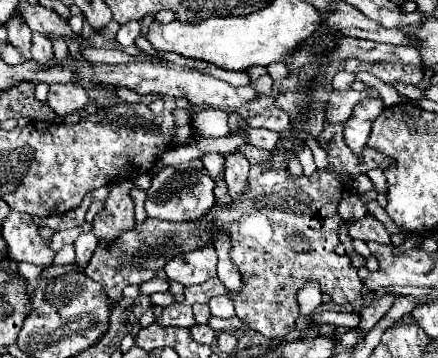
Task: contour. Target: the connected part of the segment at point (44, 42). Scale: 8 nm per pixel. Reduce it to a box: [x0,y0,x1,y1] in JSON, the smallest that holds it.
[30,32,54,64]

